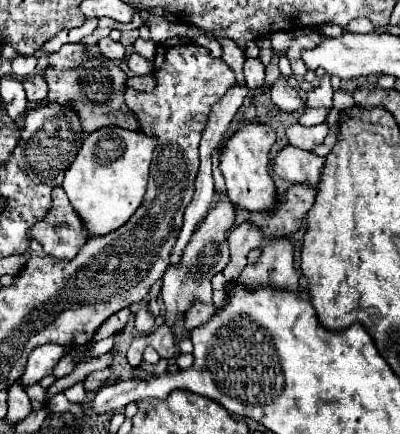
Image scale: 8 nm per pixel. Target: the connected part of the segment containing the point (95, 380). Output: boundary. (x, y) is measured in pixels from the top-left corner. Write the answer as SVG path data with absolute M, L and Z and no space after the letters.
M105 368L105 370L101 370L101 372L89 374L89 376L83 380L85 390L87 390L89 394L95 394L95 390L99 390L99 388L105 384L105 380L107 380L109 376L111 376L111 368Z

